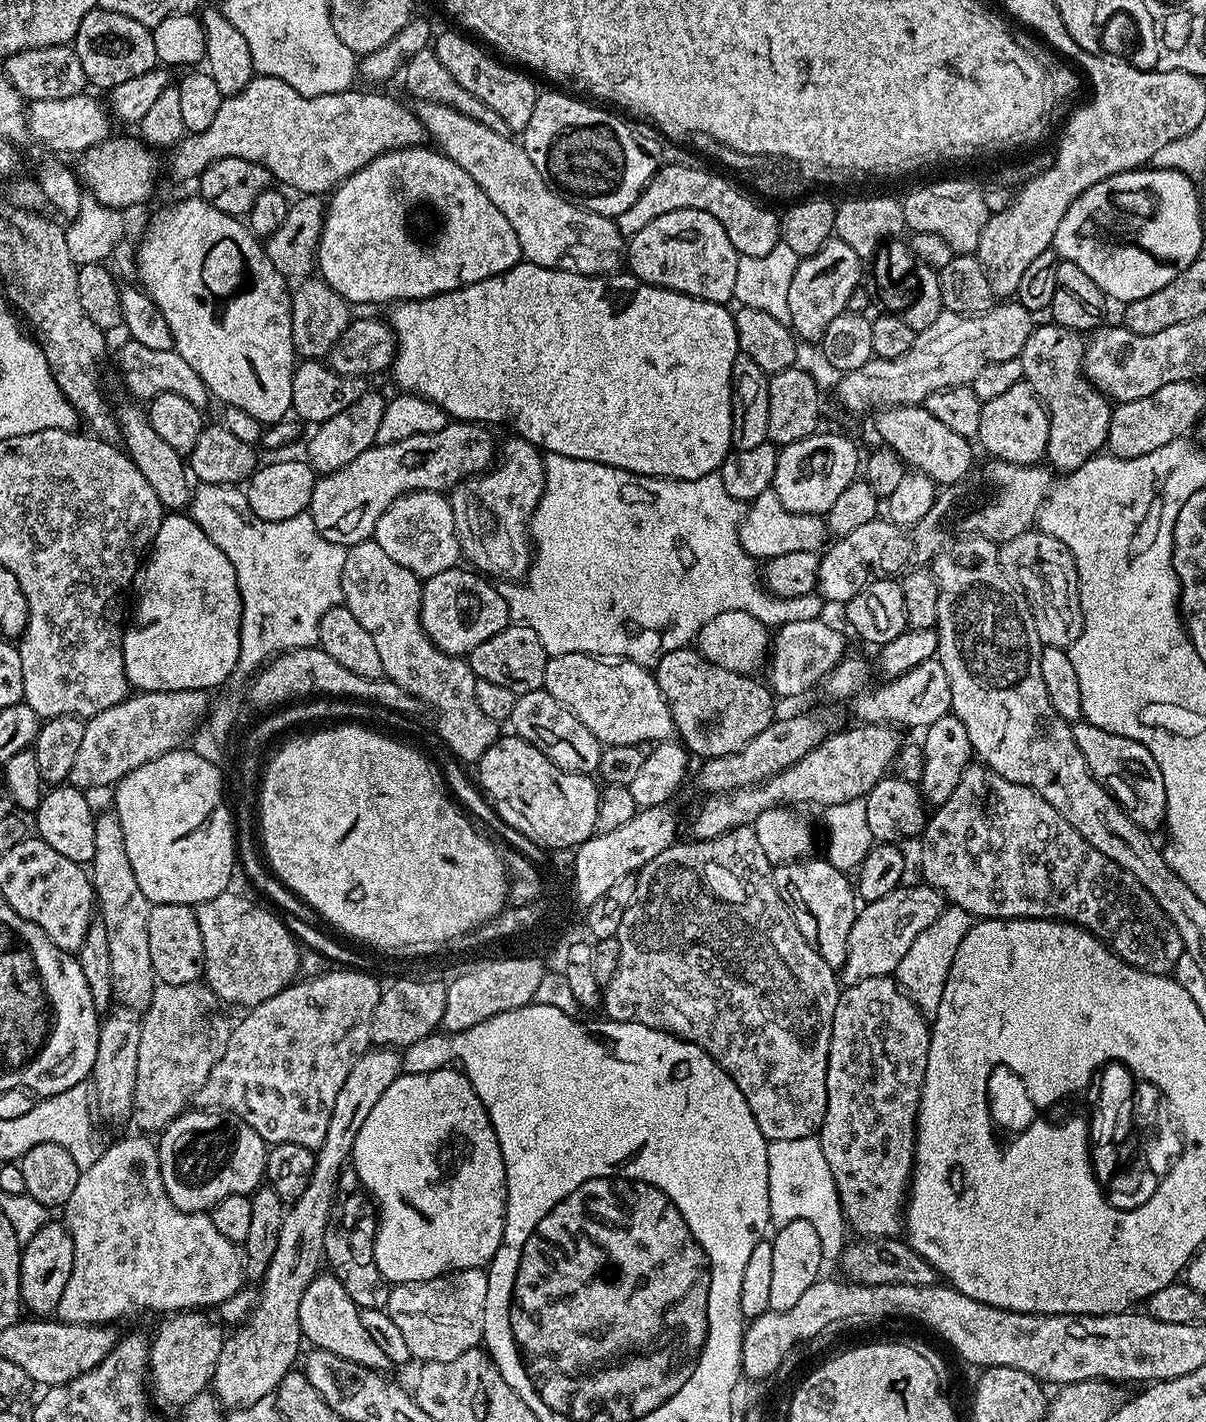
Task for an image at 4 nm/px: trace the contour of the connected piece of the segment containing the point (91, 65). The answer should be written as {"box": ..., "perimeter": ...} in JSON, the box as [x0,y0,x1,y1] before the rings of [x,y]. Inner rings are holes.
{"box":[74,6,157,90],"perimeter":[[[99,6],[92,9],[86,18],[82,18],[82,26],[78,26],[78,34],[74,41],[78,54],[78,62],[82,62],[84,79],[96,88],[110,90],[129,78],[138,78],[157,67],[154,54],[154,38],[152,29],[142,22],[134,22],[134,18],[126,18],[126,14],[114,14]]]}

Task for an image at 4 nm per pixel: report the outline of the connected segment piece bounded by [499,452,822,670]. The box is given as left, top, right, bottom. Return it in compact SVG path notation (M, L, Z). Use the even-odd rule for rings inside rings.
M549 452L544 456L544 493L538 502L538 506L534 510L530 521L530 539L534 545L532 553L532 563L528 565L528 574L523 577L522 582L504 582L499 585L502 598L508 607L508 615L517 624L525 624L530 626L530 630L534 630L534 634L538 634L538 642L542 642L542 646L548 651L549 656L561 656L562 654L570 654L571 652L586 652L589 656L598 656L601 658L619 658L622 660L632 660L636 664L641 664L646 669L655 669L656 661L661 660L666 654L670 654L679 648L689 647L695 641L696 636L702 630L702 626L706 626L706 622L710 622L710 618L716 617L718 614L726 614L726 610L744 610L746 614L750 614L754 618L758 618L763 624L769 626L779 626L781 624L789 624L790 622L806 622L807 620L817 619L821 615L820 604L822 600L819 595L813 594L810 596L799 596L798 598L782 598L781 596L773 596L767 588L764 587L761 577L758 575L757 561L749 554L742 546L740 541L740 521L742 519L742 504L741 501L730 498L730 494L726 494L726 490L722 486L722 478L716 473L711 472L697 480L665 480L662 476L639 476L630 470L622 470L614 466L606 466L602 462L586 462L582 458L566 458L557 452Z

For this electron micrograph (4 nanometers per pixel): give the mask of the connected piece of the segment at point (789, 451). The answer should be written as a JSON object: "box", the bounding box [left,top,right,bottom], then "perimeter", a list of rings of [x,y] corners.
{"box":[771,430,862,516],"perimeter":[[[817,430],[812,436],[783,445],[778,451],[778,466],[774,466],[771,491],[778,494],[778,502],[794,514],[824,516],[834,501],[858,479],[862,468],[862,452],[848,436]]]}

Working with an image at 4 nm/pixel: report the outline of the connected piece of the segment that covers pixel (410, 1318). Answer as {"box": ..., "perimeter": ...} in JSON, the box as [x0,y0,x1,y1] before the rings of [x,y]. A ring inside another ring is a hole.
{"box":[387,1268,488,1362],"perimeter":[[[457,1268],[422,1282],[391,1285],[387,1313],[406,1342],[413,1361],[450,1362],[484,1339],[488,1274],[484,1268]]]}

